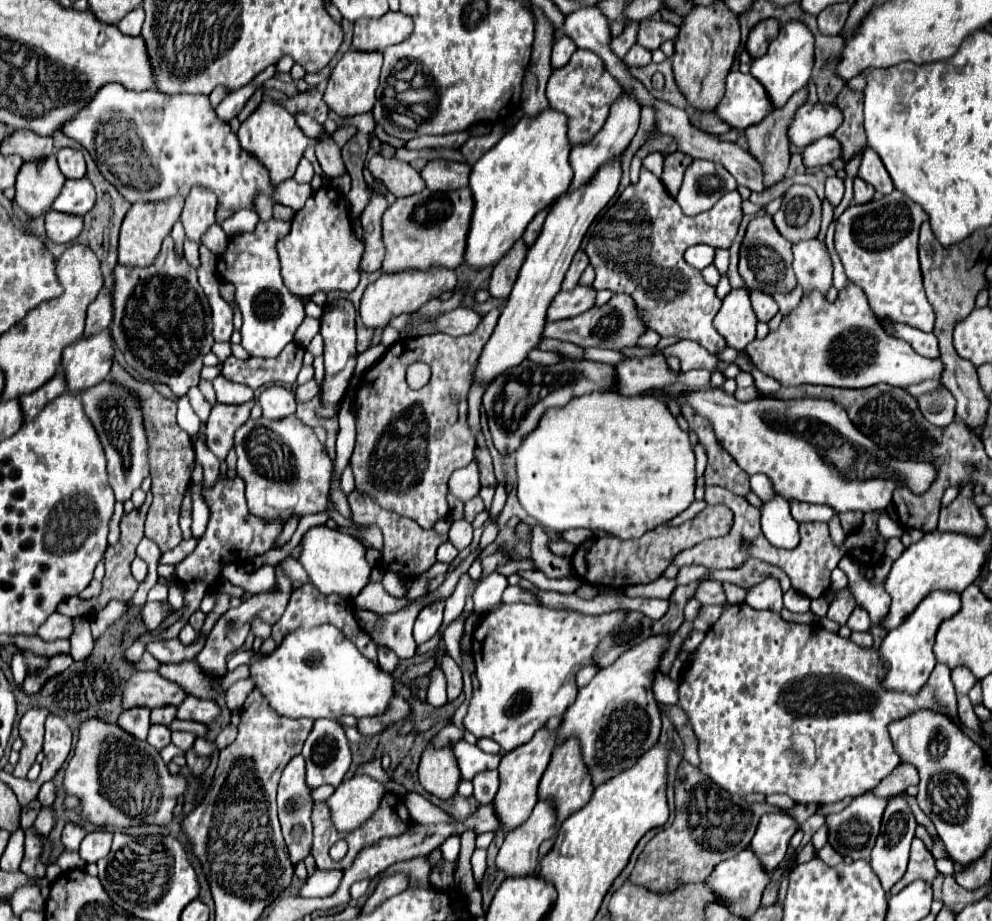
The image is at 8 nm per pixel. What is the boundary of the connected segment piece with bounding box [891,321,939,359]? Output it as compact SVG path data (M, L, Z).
M893 323L891 325L895 327L895 335L903 341L907 341L919 355L923 357L929 357L929 359L937 359L939 357L939 347L937 347L937 339L933 333L925 333L925 331L919 331L915 327L909 327L909 325L903 325L903 323Z

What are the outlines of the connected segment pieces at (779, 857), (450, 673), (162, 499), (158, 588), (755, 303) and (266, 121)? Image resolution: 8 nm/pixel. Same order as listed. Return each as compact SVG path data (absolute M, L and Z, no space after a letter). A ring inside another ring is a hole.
M783 811L761 817L751 849L761 857L767 871L773 871L785 857L791 837L799 831L799 823Z
M445 655L441 659L441 665L443 665L445 679L447 679L447 695L449 695L449 701L455 701L461 695L461 691L463 691L463 675L461 675L461 669L459 669L459 665L449 655Z
M117 361L111 367L109 373L115 383L123 383L123 387L131 387L135 395L143 399L143 409L147 415L147 437L149 437L149 465L151 465L151 477L153 477L153 503L147 513L145 521L145 537L155 541L161 551L173 549L181 543L181 529L179 529L179 505L185 489L191 483L191 471L195 465L195 453L189 433L185 433L177 421L177 403L171 399L165 399L153 385L133 379Z
M157 583L157 585L149 591L147 601L155 601L155 603L165 605L165 603L167 603L167 587L165 587L165 585L161 585L161 583Z
M749 291L749 297L751 297L751 307L753 307L753 311L755 311L757 321L767 323L767 321L769 321L769 319L779 311L775 299L773 299L771 295L767 295L767 293Z
M263 103L245 123L241 123L237 137L239 137L243 151L247 151L249 155L255 155L255 159L263 163L263 167L269 171L271 185L279 185L291 179L303 157L303 151L309 145L315 145L313 139L301 133L301 129L295 123L295 117L275 103Z

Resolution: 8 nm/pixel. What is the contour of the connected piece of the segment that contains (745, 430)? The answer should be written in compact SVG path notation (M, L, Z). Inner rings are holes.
M723 389L673 397L673 401L679 403L683 403L683 399L711 421L725 451L745 473L767 475L773 491L787 501L827 505L835 513L867 513L887 509L899 485L907 487L913 495L923 495L937 479L933 463L889 457L887 451L875 447L875 443L849 421L843 407L825 399L805 397L783 401L757 397L743 403Z

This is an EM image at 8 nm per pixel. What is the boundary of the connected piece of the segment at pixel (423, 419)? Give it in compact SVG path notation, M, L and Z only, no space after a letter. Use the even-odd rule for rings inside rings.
M491 309L481 319L479 327L473 333L463 337L435 333L427 337L399 339L395 345L391 345L391 349L387 349L383 359L375 367L371 367L359 381L357 399L355 399L357 441L355 441L355 451L351 455L355 487L375 497L375 501L381 503L383 509L405 515L423 529L433 529L433 525L439 519L449 515L449 505L445 499L447 481L455 469L467 467L473 461L475 437L471 435L467 425L467 393L473 381L479 355L485 343L489 341L499 315L501 315L501 309ZM415 361L423 361L431 367L431 379L419 391L409 389L405 381L405 371L409 363L415 363Z

